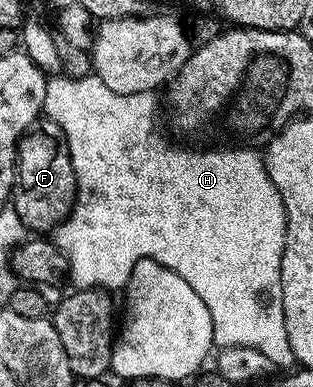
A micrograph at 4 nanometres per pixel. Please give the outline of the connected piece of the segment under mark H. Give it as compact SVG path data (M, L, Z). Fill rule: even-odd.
M55 74L47 81L43 112L60 128L58 131L69 150L75 171L75 205L71 207L70 216L53 232L55 245L67 258L69 280L75 283L76 289L122 289L126 285L127 279L133 274L133 266L137 266L137 262L156 260L161 266L181 274L181 278L185 278L185 282L189 282L189 286L193 286L193 290L197 290L201 302L205 302L205 306L209 306L209 318L213 322L213 338L219 348L253 346L257 350L261 350L261 354L265 354L265 358L269 358L269 362L273 362L276 369L294 369L297 361L293 354L293 346L289 346L289 334L285 330L283 295L281 294L281 254L287 237L287 211L277 186L273 186L273 182L269 178L264 157L258 151L238 146L219 150L223 152L194 152L191 148L178 148L177 145L170 144L163 137L162 130L159 129L159 104L155 98L157 98L155 92L116 94L94 74L80 80L74 80L71 76Z

